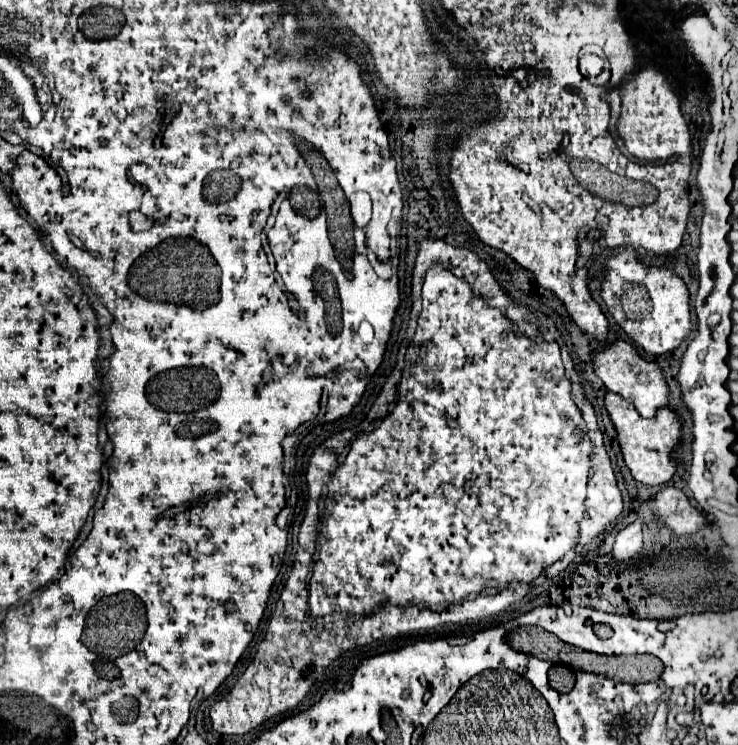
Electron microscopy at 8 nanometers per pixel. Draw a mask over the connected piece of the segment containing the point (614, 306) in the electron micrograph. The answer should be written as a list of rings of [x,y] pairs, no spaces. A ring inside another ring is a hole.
[[[624,250],[608,260],[606,278],[602,280],[602,298],[616,324],[648,354],[666,354],[682,344],[692,332],[690,294],[682,278],[664,268],[646,268],[638,262],[634,250]],[[632,282],[632,298],[622,298],[622,286]]]

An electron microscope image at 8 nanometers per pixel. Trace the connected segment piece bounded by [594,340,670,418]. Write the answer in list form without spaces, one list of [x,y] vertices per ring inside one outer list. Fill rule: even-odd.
[[[620,340],[606,348],[596,350],[594,372],[600,376],[608,392],[620,394],[622,398],[630,400],[644,418],[652,418],[658,408],[670,406],[670,392],[668,392],[668,384],[664,378],[664,370],[656,362],[642,358],[640,352],[628,342]]]

